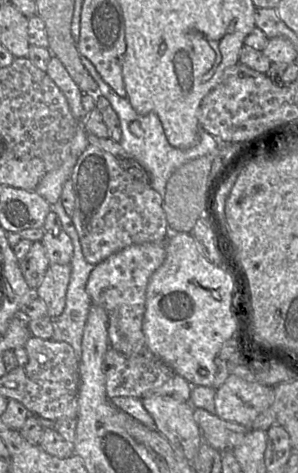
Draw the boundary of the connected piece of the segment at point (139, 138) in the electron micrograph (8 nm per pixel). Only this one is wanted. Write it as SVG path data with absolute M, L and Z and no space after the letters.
M81 55L80 57L82 64L98 85L98 95L102 95L110 102L112 108L114 109L120 120L122 138L118 143L120 143L124 150L131 156L133 156L146 169L150 176L151 187L160 195L162 195L162 197L164 195L165 186L168 179L175 171L175 169L177 169L179 166L191 159L204 155L218 155L217 141L224 140L220 139L219 137L215 137L201 127L199 128L199 140L196 145L187 149L179 149L173 147L168 142L161 121L156 113L150 112L145 115L137 113L130 104L127 97L121 97L116 94L113 89L102 79L95 66L91 63L89 59Z

